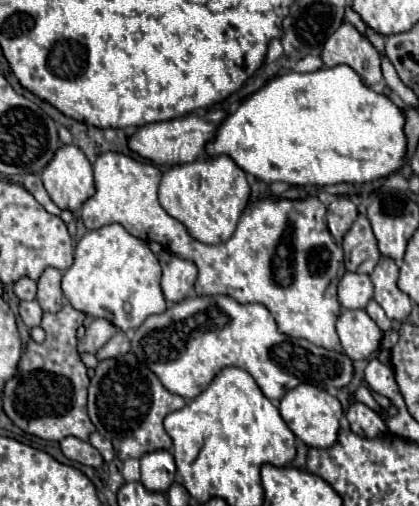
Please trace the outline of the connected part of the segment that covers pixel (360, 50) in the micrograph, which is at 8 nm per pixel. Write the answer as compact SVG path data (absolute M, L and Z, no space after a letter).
M343 23L325 43L321 53L323 65L345 63L349 65L361 81L371 87L383 79L381 59L377 49L349 23Z

